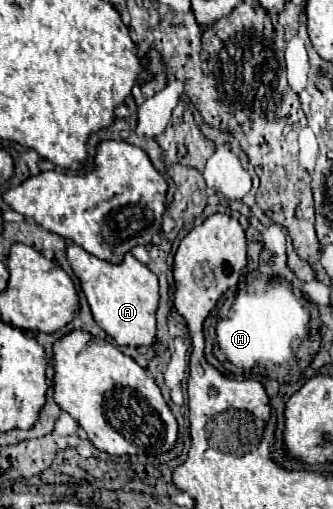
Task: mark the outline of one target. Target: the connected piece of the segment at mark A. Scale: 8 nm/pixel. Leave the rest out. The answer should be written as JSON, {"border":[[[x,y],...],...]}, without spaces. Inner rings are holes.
{"border":[[[67,243],[67,261],[81,283],[95,323],[117,341],[117,345],[149,347],[155,343],[155,311],[159,303],[157,277],[139,263],[131,253],[125,253],[121,263],[101,261],[75,243]]]}

